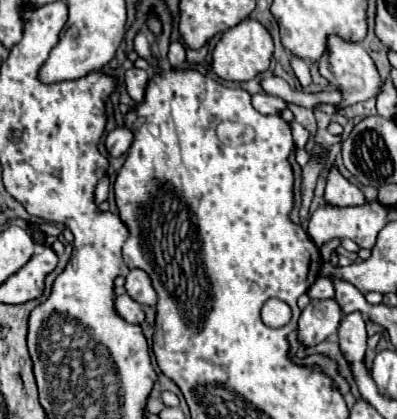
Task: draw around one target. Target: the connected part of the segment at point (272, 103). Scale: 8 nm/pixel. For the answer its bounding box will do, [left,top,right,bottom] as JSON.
[252,95,288,115]

